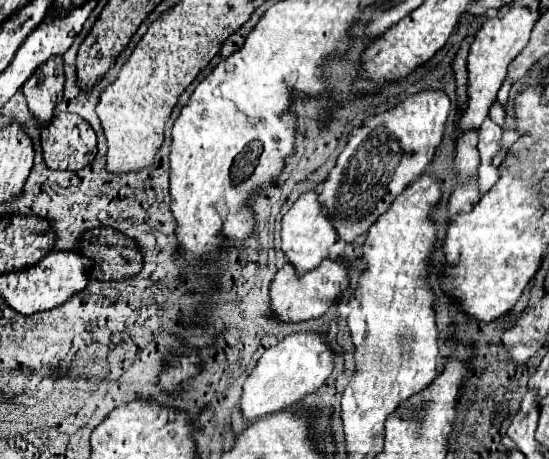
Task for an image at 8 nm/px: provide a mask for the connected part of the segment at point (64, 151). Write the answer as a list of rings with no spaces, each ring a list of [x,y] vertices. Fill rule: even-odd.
[[[58,113],[42,131],[42,151],[46,167],[80,171],[96,155],[96,133],[82,117]]]

